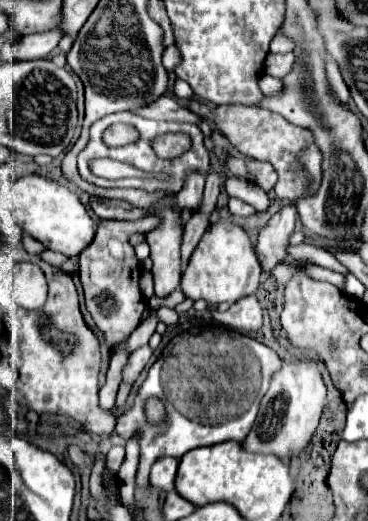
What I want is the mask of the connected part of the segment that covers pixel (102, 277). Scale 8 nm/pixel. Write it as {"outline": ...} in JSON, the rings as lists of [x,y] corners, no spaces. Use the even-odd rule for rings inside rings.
{"outline":[[[147,216],[135,222],[101,220],[93,242],[87,246],[87,250],[81,252],[79,276],[85,292],[85,304],[111,348],[115,348],[121,340],[125,340],[141,324],[147,310],[145,296],[139,288],[141,266],[129,244],[129,236],[135,232],[149,232],[159,224],[161,224],[159,216]]]}

